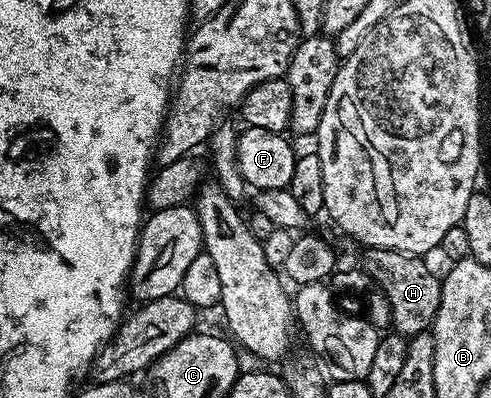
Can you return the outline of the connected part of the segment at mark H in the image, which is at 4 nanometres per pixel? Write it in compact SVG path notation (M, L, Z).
M392 249L366 250L367 258L361 262L362 268L371 276L372 282L379 286L380 291L389 299L391 308L391 324L396 334L408 339L418 333L426 333L431 328L437 315L437 307L441 303L441 281L426 265L419 255L398 253Z

